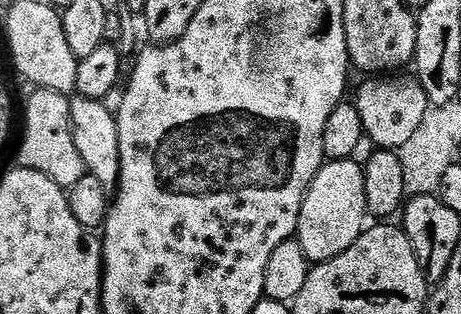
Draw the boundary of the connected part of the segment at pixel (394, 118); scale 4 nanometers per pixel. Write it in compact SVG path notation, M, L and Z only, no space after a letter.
M384 74L369 77L360 88L354 103L360 111L364 130L371 145L382 150L401 150L404 145L420 130L420 122L432 106L423 84L413 75Z

